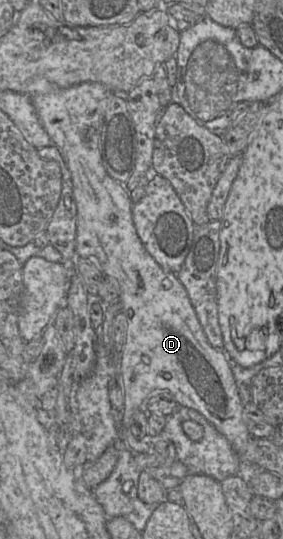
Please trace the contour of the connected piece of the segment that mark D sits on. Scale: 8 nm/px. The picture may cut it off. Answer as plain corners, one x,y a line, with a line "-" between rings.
89,81
89,82
83,82
71,86
69,88
59,88
57,86
54,86
53,89
48,93
42,93
42,94
31,93
28,95
30,95
31,97
32,104
35,108
35,111
37,113
37,116
42,126
48,133
53,144
57,146
58,149
60,150
67,164
67,167
71,173
71,179
73,185
72,191
77,207
77,231
76,231
76,247
75,247
76,254
77,256
88,257
93,259
97,263
97,265
99,266
99,268
101,269
101,271
105,276
110,276
115,278
119,284
119,289
120,289
119,300
121,302
121,311
125,314
127,318
127,331
125,336
125,343
121,351
121,374
122,374
122,381
124,386
124,405
122,410
118,411
116,414
116,425
119,427
119,431
121,427
129,427
130,421
134,413
138,409
143,407
143,402
146,400
146,398
149,395
155,393
156,391
168,391
174,396
179,406
196,410
197,412
202,414
216,428
216,430
219,433
225,436
225,438
231,444
233,450
237,453
241,463
255,464
255,463
250,463
247,460
248,443
250,441
250,438
253,436
249,433
243,421
244,405
240,400
237,385
232,373
230,359
228,358
224,350
217,349
209,343
207,337
204,334
202,326
197,318
194,307
192,306
191,301
188,297
187,291
185,290
184,286
177,278
177,275
173,272
163,270
161,266
158,265
158,263
154,260
154,258
147,252
147,250
143,246
141,240
139,239
136,233
136,229
133,224
133,217
132,217
133,203
130,200
129,191
126,189
124,184
119,183
115,181
113,178
111,178
103,166
102,157
100,153
100,134
101,134
101,127
104,120
104,113
107,106
107,100
112,93
113,92
103,84

